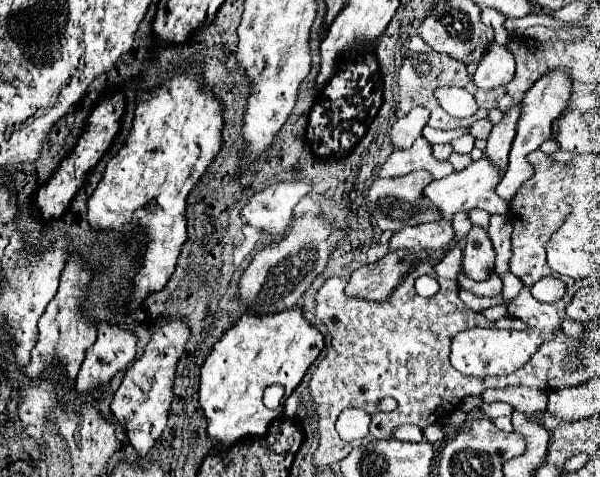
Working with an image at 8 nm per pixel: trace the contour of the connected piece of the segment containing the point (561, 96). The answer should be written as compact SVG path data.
M566 68L546 72L546 76L542 76L538 82L534 82L534 86L526 92L526 96L522 100L522 116L518 120L516 138L514 138L514 144L510 150L510 164L508 164L508 172L506 172L506 174L512 174L512 182L522 184L528 178L532 178L532 166L526 160L526 156L530 152L534 152L536 148L540 148L540 144L544 140L552 138L552 122L566 110L570 94L572 94L572 78Z

